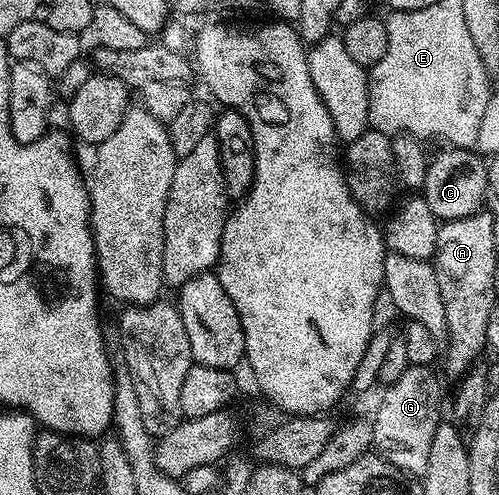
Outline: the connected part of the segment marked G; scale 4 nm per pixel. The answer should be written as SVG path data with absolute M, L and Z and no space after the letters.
M411 365L400 381L389 384L382 395L382 404L372 414L374 447L377 454L387 459L396 469L411 477L421 477L428 469L428 453L432 449L432 436L444 419L442 391L430 367Z

